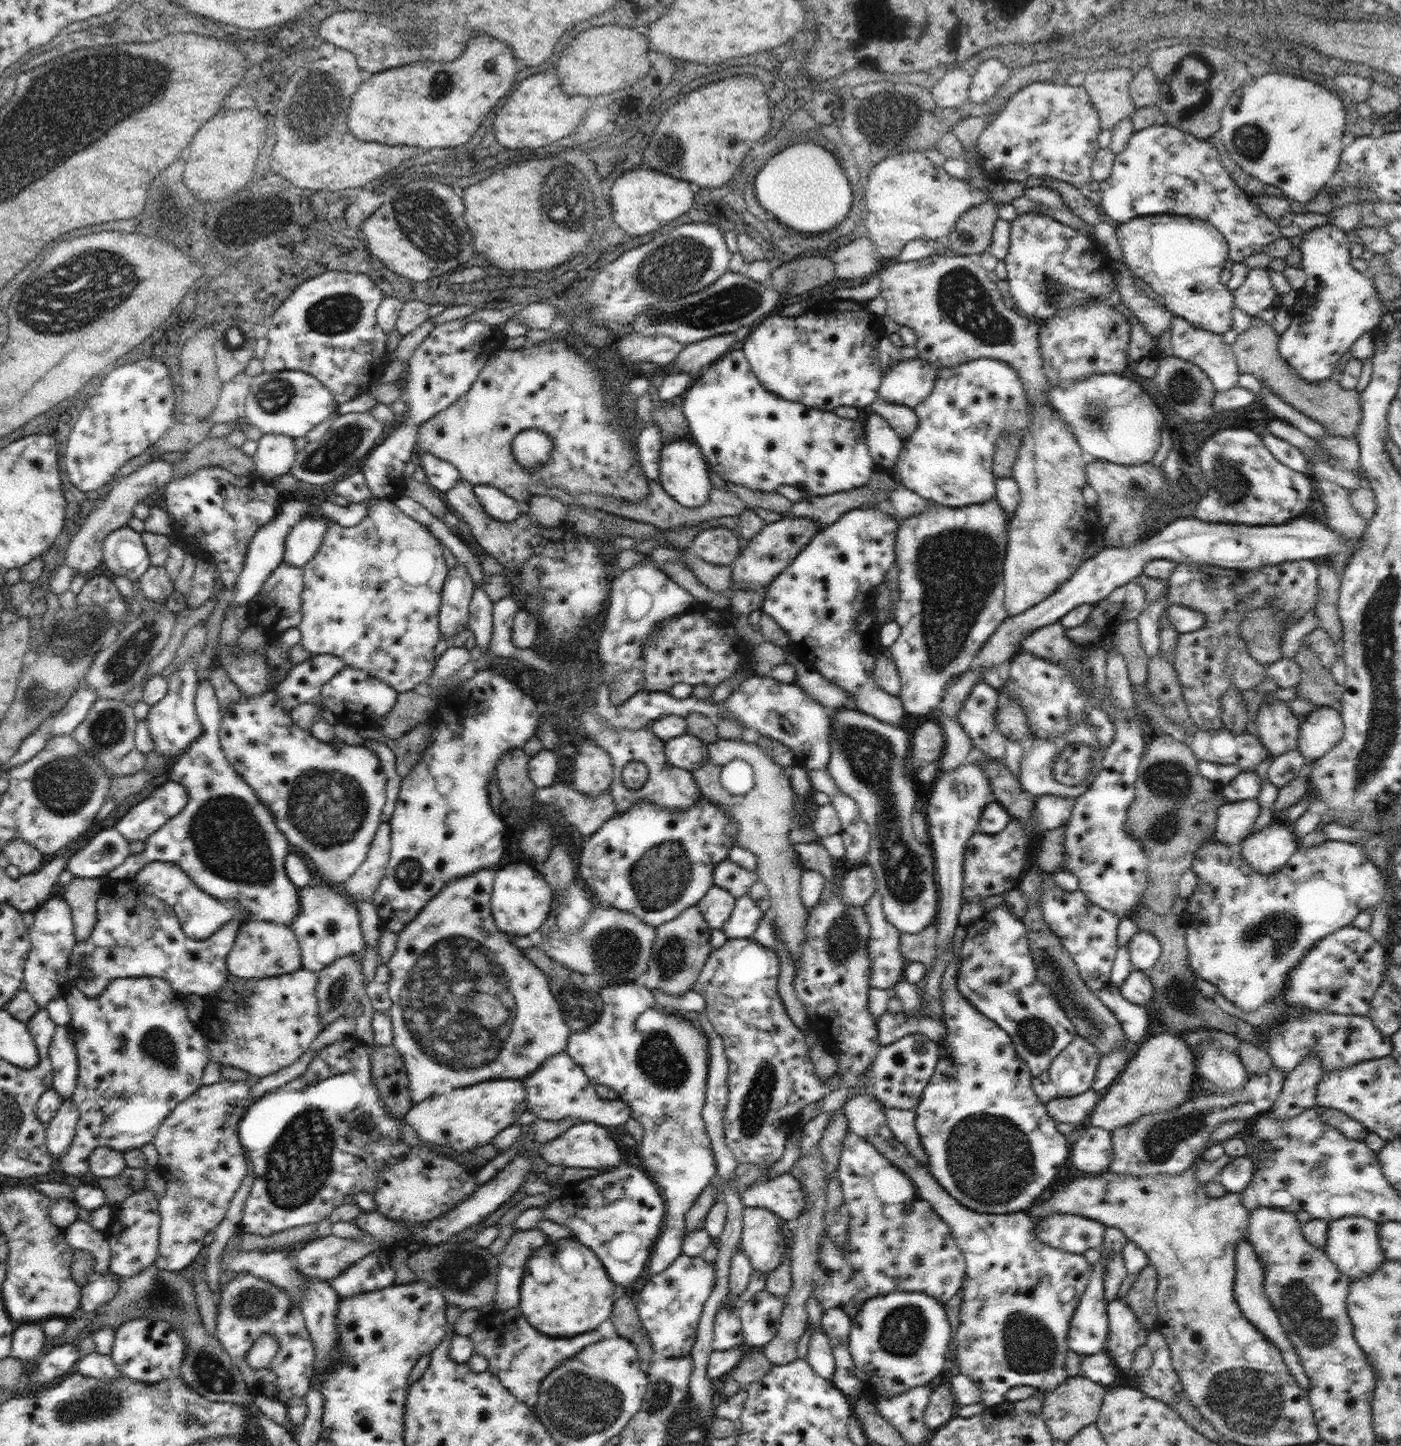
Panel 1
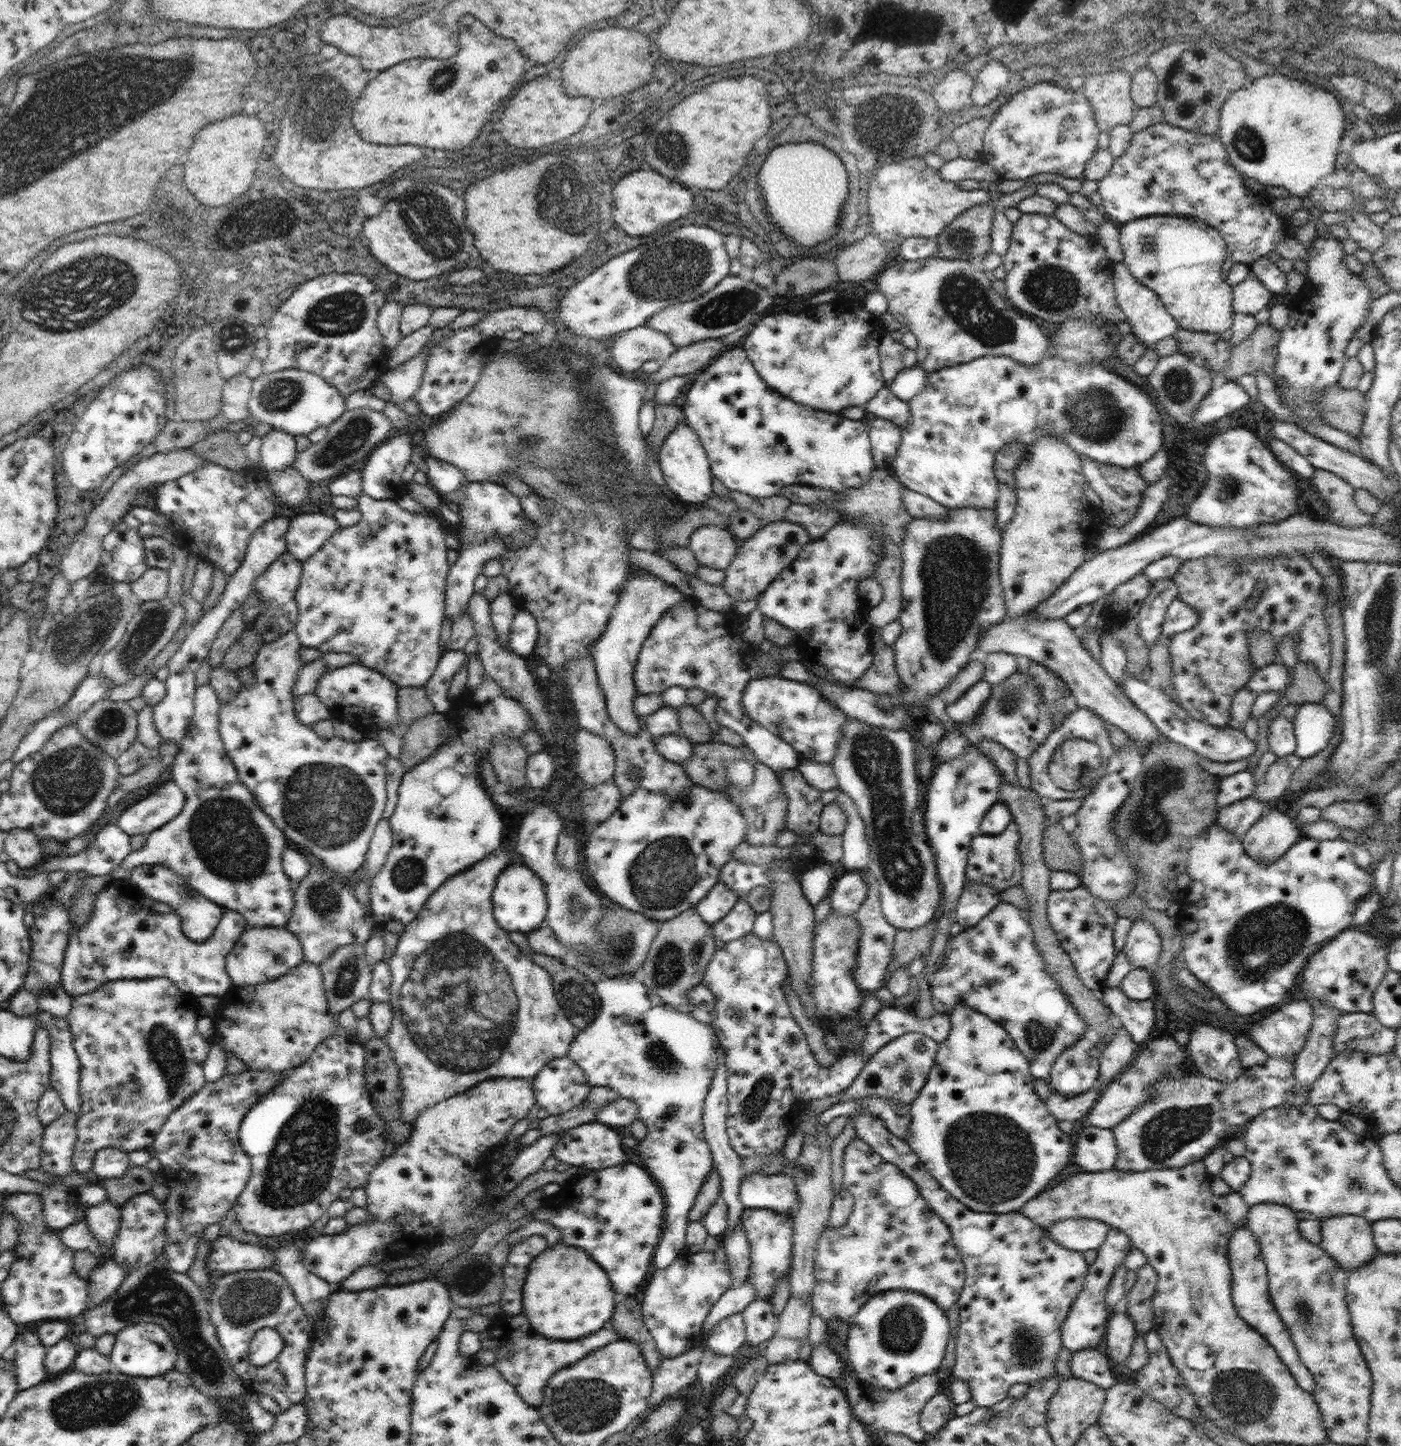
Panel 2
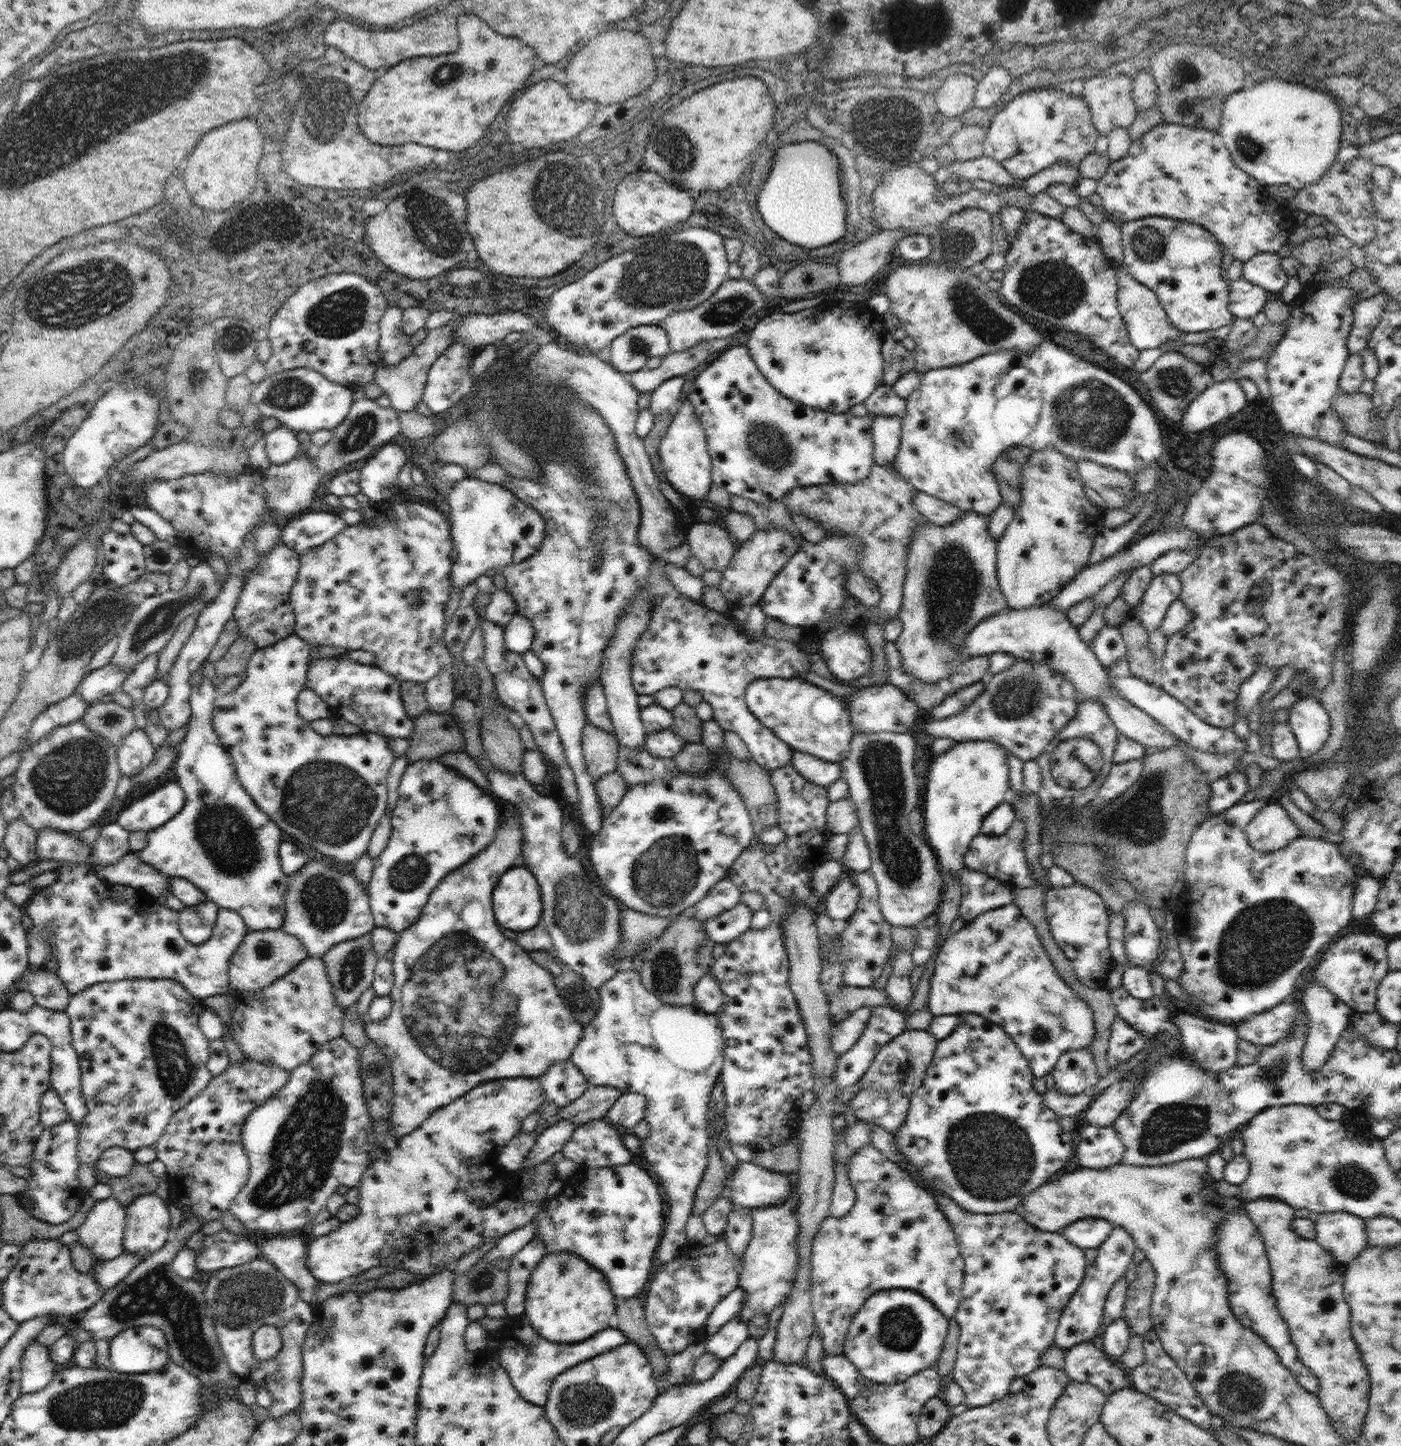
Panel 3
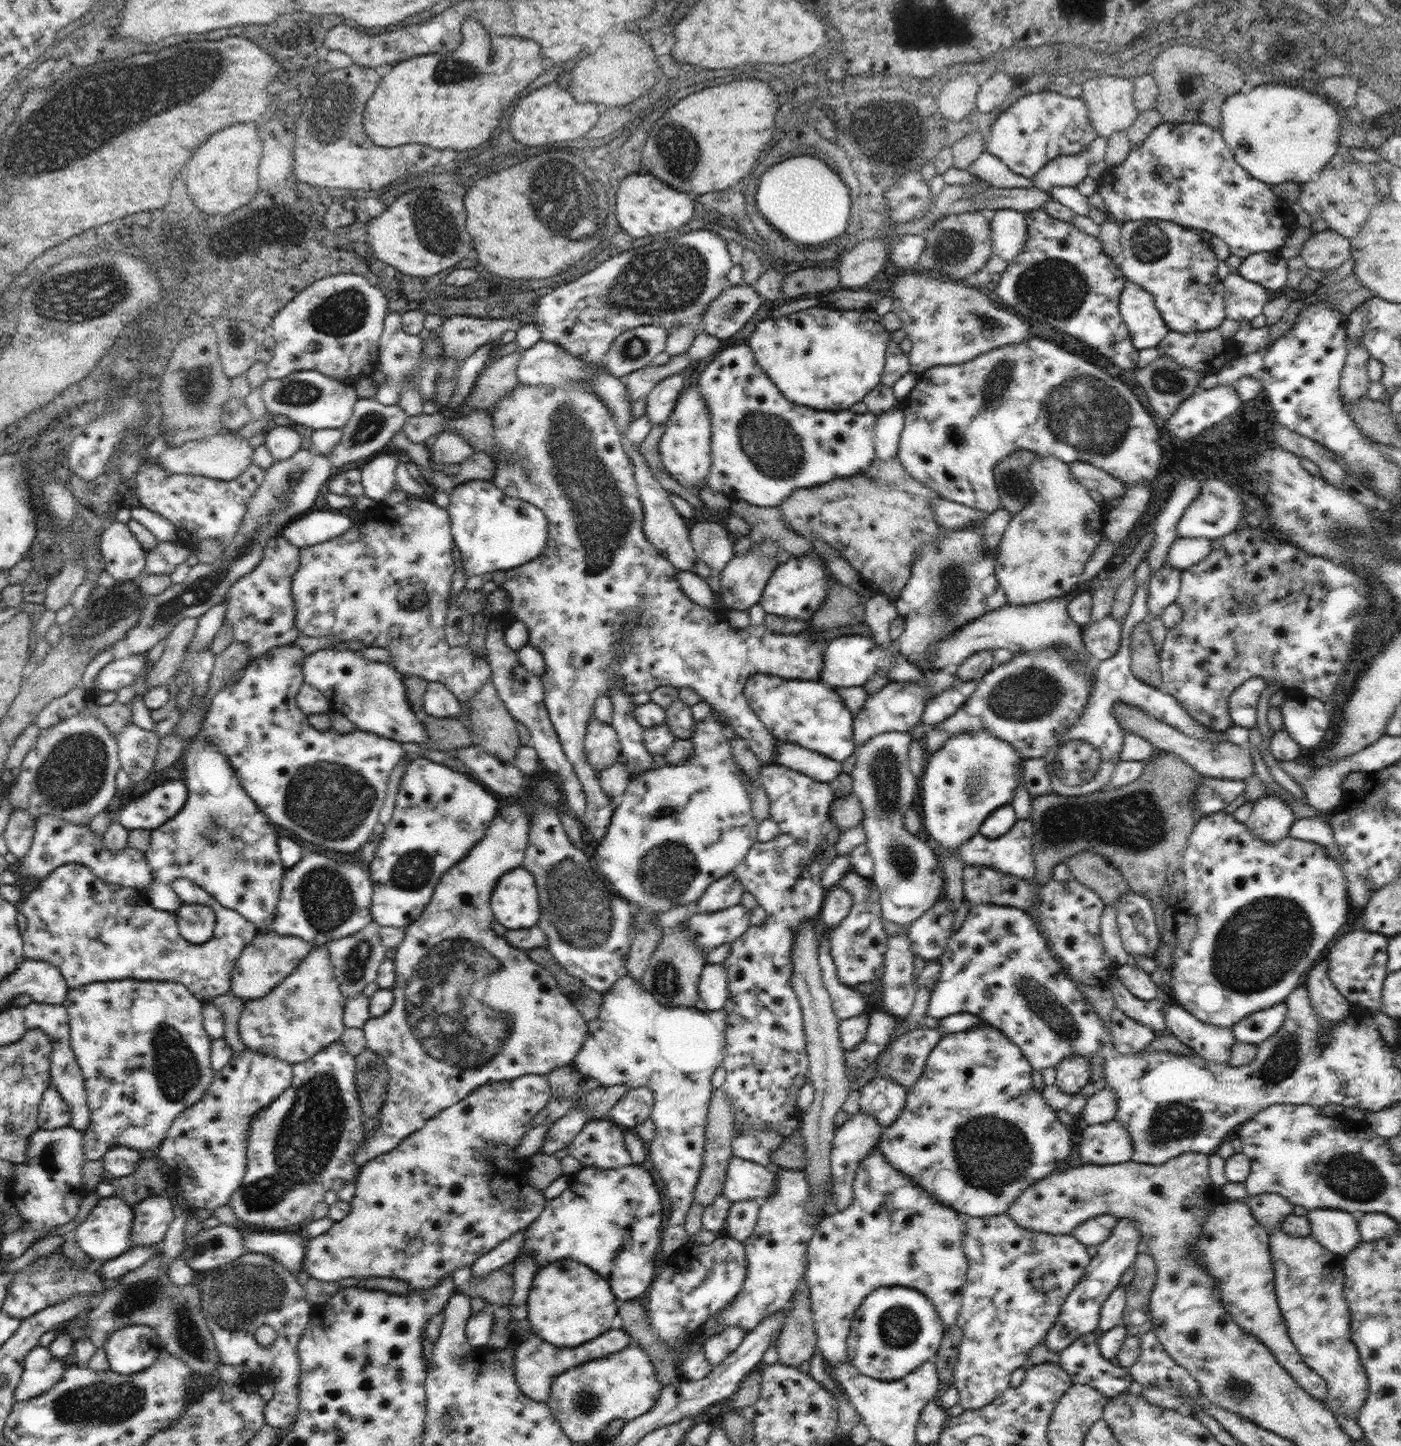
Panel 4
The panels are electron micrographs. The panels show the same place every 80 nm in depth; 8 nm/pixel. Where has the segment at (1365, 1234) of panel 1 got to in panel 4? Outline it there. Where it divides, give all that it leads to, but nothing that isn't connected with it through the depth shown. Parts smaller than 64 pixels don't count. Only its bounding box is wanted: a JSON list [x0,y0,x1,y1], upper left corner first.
[1306,1208,1361,1256]

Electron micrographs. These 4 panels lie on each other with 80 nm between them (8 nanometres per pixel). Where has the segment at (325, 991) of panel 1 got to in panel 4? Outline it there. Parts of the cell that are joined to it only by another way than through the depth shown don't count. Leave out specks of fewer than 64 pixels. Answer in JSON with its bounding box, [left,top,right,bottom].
[327,920,388,999]

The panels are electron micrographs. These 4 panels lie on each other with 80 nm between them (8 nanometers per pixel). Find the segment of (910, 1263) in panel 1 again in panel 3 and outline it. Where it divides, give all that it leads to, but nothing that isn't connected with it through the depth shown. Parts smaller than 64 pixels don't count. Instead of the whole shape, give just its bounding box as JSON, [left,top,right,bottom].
[812,1145,965,1356]

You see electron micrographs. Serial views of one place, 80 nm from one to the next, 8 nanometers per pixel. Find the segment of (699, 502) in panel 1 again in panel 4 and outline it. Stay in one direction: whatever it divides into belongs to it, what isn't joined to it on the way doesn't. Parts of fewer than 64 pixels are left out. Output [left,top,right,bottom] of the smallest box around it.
[659,384,711,490]

